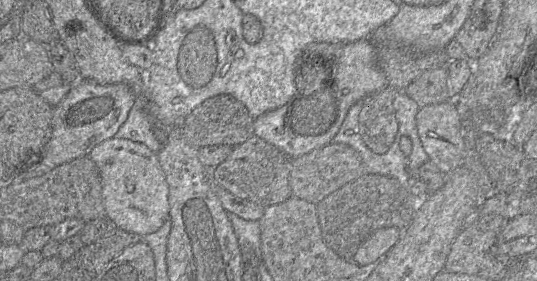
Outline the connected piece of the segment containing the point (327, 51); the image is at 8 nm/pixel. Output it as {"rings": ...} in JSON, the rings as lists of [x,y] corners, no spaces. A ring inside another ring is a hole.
{"rings":[[[369,39],[351,43],[316,42],[300,53],[296,66],[296,93],[282,107],[254,119],[254,134],[291,159],[332,142],[349,108],[387,87],[377,64],[377,52]]]}

